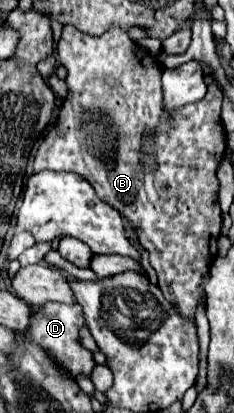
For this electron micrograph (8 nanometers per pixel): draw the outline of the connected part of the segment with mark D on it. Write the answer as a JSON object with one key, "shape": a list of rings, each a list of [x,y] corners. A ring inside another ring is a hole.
{"shape":[[[49,303],[39,309],[39,313],[33,313],[33,325],[29,325],[29,331],[17,333],[19,341],[35,341],[43,349],[47,349],[55,361],[71,373],[71,377],[77,377],[79,373],[89,375],[91,369],[95,367],[95,361],[91,357],[91,351],[87,351],[79,343],[79,327],[83,327],[83,317],[81,317],[81,307],[77,303],[65,305],[65,303]]]}

